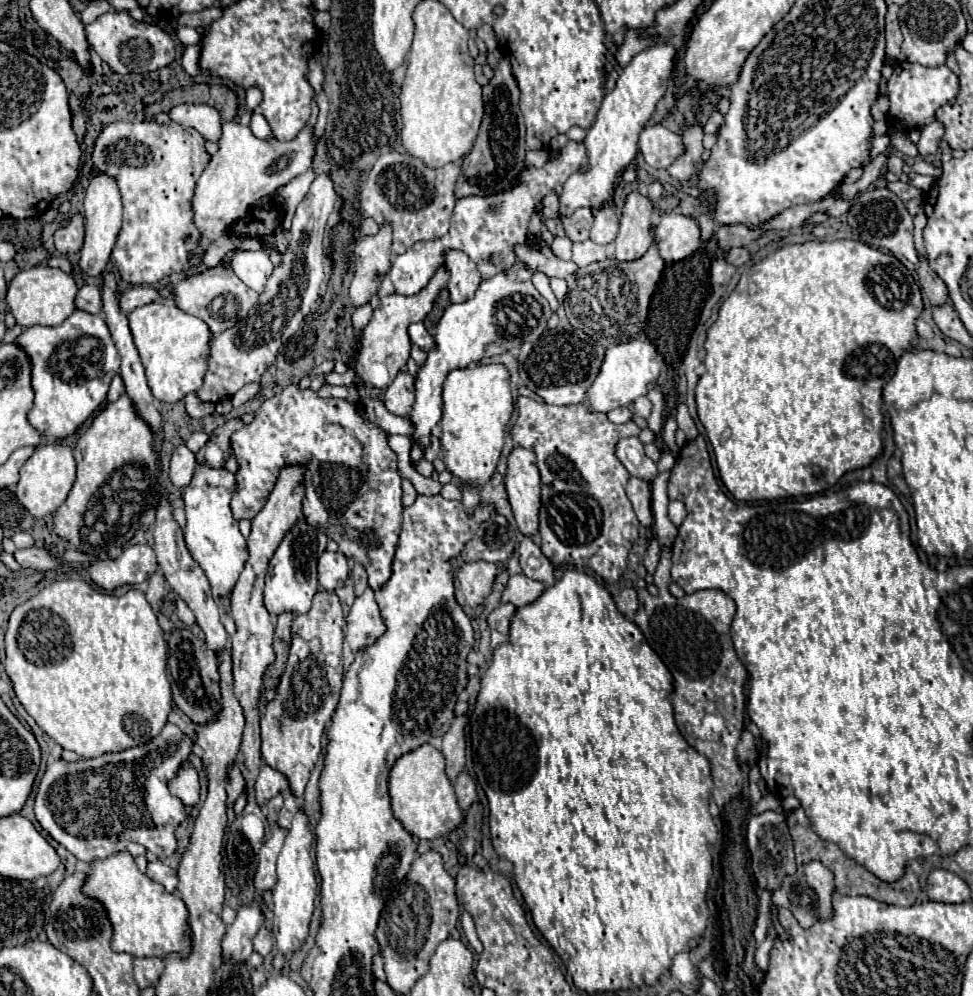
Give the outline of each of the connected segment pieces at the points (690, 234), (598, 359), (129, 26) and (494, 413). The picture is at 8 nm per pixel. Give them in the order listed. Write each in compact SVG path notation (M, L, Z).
M664 212L660 216L660 222L654 226L654 242L658 242L660 254L666 262L678 262L688 258L690 254L694 254L700 246L702 246L702 238L700 238L700 226L696 224L694 218L688 218L684 214L676 214L676 212Z
M560 324L556 330L546 330L534 346L532 342L524 344L518 358L520 376L530 390L542 396L546 404L568 406L586 400L586 390L592 386L600 372L604 348L582 330L576 330L570 324Z
M110 10L86 26L86 38L98 52L98 56L108 62L108 66L118 74L130 72L152 72L168 66L176 56L176 44L168 32L150 22L138 22L128 12Z
M474 364L468 368L454 368L444 382L444 408L442 408L442 446L446 448L444 464L462 484L486 484L498 464L504 446L504 428L514 412L514 398L510 390L510 372L504 364Z

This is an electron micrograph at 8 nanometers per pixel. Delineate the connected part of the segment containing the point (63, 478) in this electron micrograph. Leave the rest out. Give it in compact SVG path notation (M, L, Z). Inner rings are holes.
M54 442L54 444L42 444L34 450L34 454L26 460L26 464L20 468L20 482L16 488L16 496L20 504L34 516L34 518L44 518L46 514L54 514L58 506L66 500L66 496L72 490L76 478L76 464L72 456L72 448Z

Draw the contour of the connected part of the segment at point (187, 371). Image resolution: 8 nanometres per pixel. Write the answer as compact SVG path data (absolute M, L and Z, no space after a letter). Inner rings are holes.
M160 300L136 308L128 314L128 318L130 330L134 334L134 344L146 368L148 386L154 398L162 402L178 402L186 394L196 392L202 386L204 374L208 370L212 340L208 324L196 316L182 312L176 304L164 304Z

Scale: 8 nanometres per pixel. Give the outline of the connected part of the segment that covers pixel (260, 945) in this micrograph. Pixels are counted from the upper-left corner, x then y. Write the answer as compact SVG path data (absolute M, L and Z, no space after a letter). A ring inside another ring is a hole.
M262 928L256 936L254 936L254 950L262 956L268 956L272 950L272 938L270 938L270 930Z

